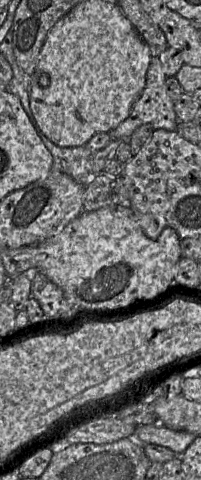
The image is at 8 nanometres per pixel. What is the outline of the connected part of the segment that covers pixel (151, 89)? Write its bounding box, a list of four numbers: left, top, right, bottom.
[109,56,179,140]

